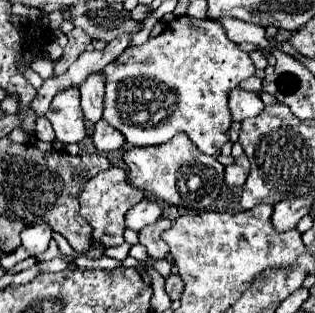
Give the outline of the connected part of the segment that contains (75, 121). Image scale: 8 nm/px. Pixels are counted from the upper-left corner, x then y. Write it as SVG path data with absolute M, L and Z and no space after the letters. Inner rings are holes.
M69 87L57 93L51 107L45 111L43 117L51 121L57 139L65 145L81 143L87 135L77 87Z

